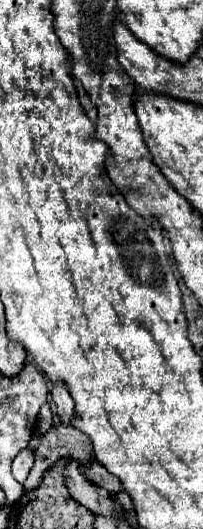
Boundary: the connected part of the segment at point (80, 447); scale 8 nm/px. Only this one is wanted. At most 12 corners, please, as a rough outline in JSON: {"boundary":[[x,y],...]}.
{"boundary":[[53,425],[35,449],[23,491],[63,457],[85,463],[91,441],[75,427]]}

